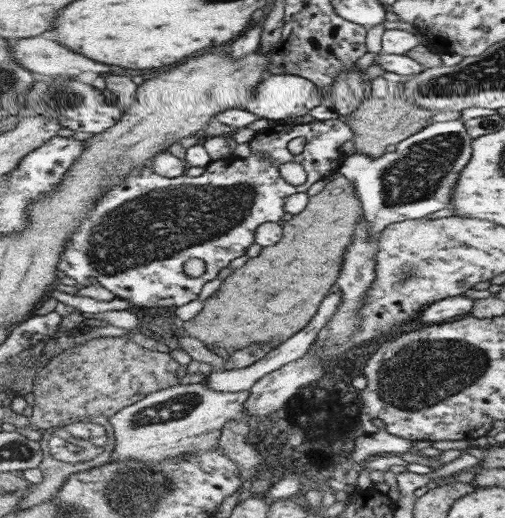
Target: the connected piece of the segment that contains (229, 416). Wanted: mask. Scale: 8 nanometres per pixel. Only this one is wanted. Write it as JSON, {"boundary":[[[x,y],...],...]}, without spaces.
{"boundary":[[[194,383],[187,385],[177,385],[175,387],[159,390],[151,395],[147,395],[142,401],[124,408],[110,417],[110,423],[114,426],[115,442],[112,460],[140,460],[151,465],[159,464],[169,458],[182,458],[184,454],[197,454],[200,451],[211,450],[223,436],[223,428],[227,422],[236,420],[245,422],[246,426],[248,412],[246,404],[250,392],[248,390],[239,392],[221,392],[209,388],[207,383]]]}

